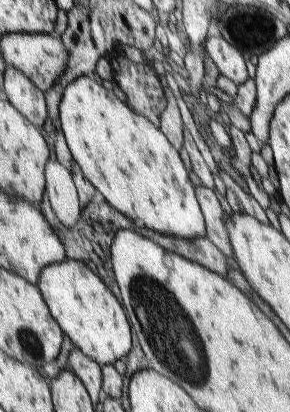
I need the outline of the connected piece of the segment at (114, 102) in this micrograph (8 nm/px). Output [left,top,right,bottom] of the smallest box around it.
[59,76,207,239]

